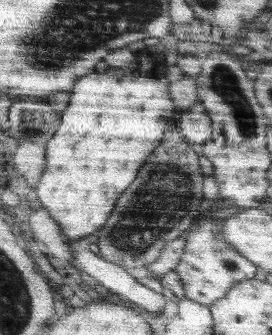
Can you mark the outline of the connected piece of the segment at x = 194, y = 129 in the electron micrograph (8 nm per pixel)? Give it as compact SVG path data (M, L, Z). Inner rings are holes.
M198 104L188 110L181 120L181 130L185 138L188 138L188 142L194 142L198 148L214 138L214 120L210 118L204 104Z

